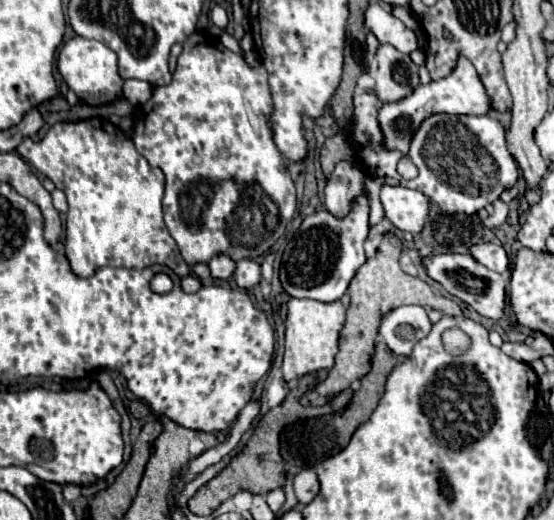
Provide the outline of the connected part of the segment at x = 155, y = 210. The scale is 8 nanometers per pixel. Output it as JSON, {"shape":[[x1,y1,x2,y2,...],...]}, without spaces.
{"shape":[[100,118,54,124,42,142,24,138,16,152,46,174,68,198,66,258,76,276,92,276,100,266,144,268,164,264,178,276,190,274,162,220,164,174,138,154,132,140]]}

